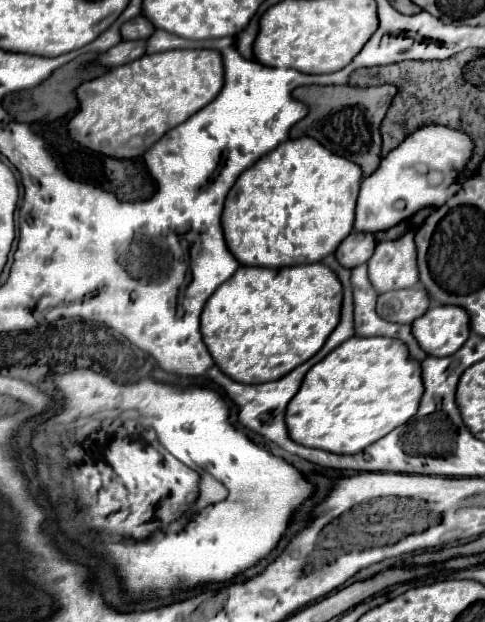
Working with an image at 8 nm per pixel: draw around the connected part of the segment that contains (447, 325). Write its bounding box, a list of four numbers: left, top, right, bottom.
[411,306,469,356]

